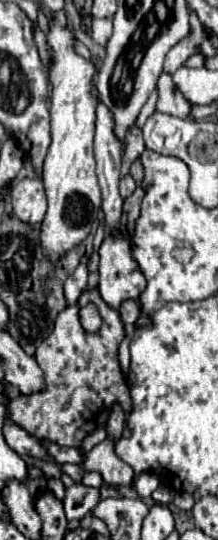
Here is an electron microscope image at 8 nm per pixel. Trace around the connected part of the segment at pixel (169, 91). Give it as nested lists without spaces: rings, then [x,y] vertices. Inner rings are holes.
[[[166,73],[160,75],[160,79],[158,79],[158,91],[160,91],[160,97],[158,97],[156,111],[166,113],[166,115],[174,115],[174,117],[182,117],[182,119],[190,117],[192,107],[182,97],[182,93],[174,87],[170,75],[166,75]]]

